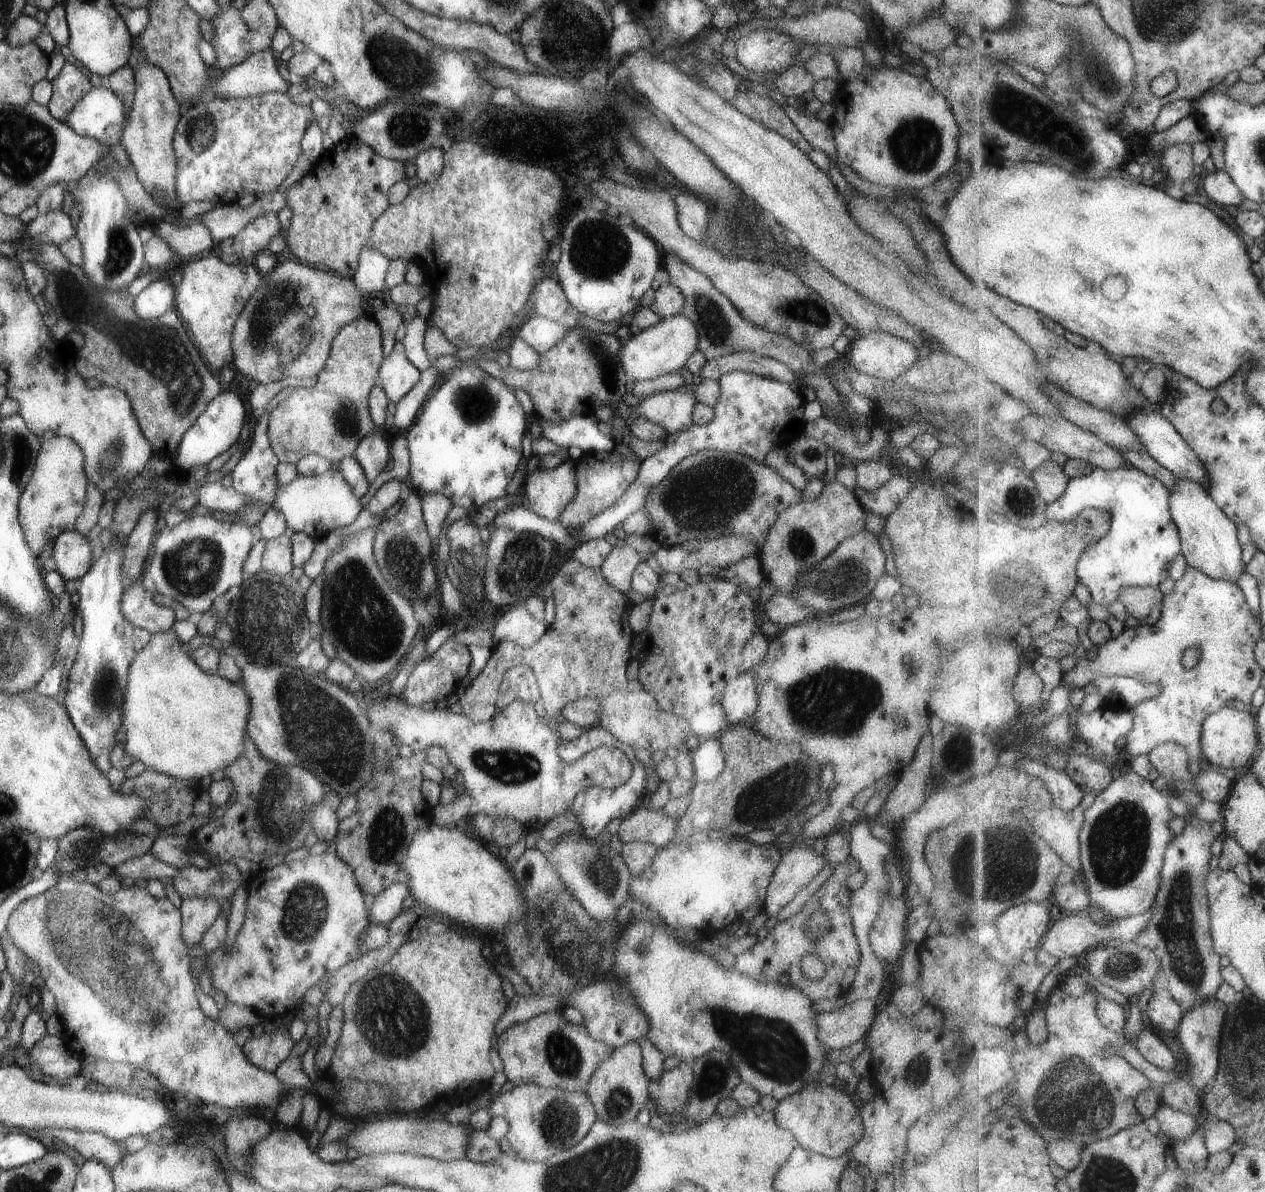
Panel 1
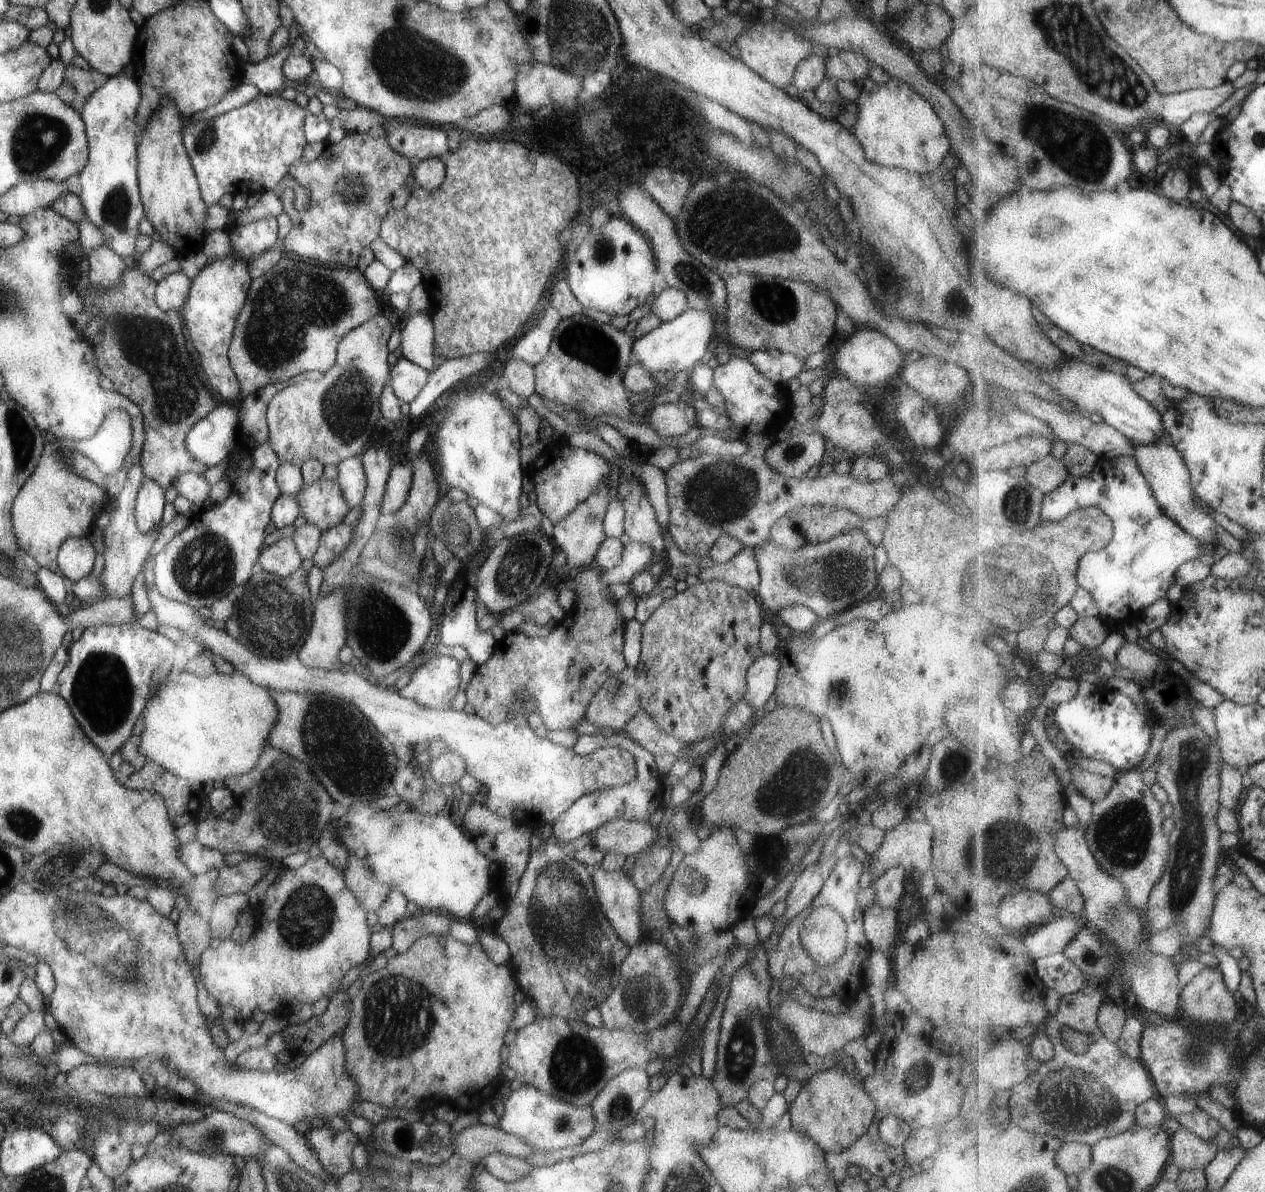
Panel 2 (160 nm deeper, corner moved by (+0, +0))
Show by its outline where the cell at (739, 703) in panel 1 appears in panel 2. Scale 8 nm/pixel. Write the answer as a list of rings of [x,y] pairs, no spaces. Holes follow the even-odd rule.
[[[773,653],[759,655],[745,671],[746,689],[744,701],[759,713],[767,698],[773,694],[780,664]]]

